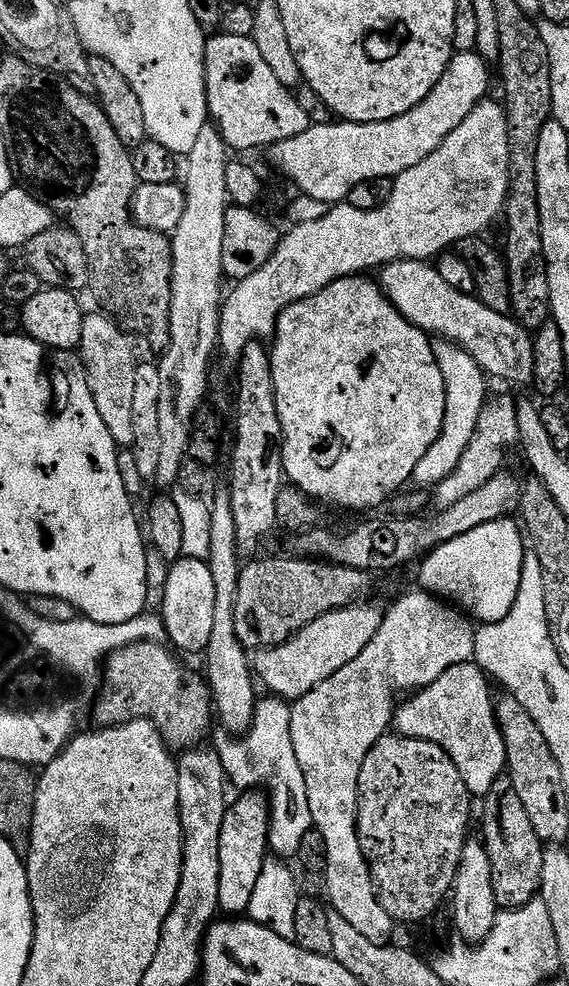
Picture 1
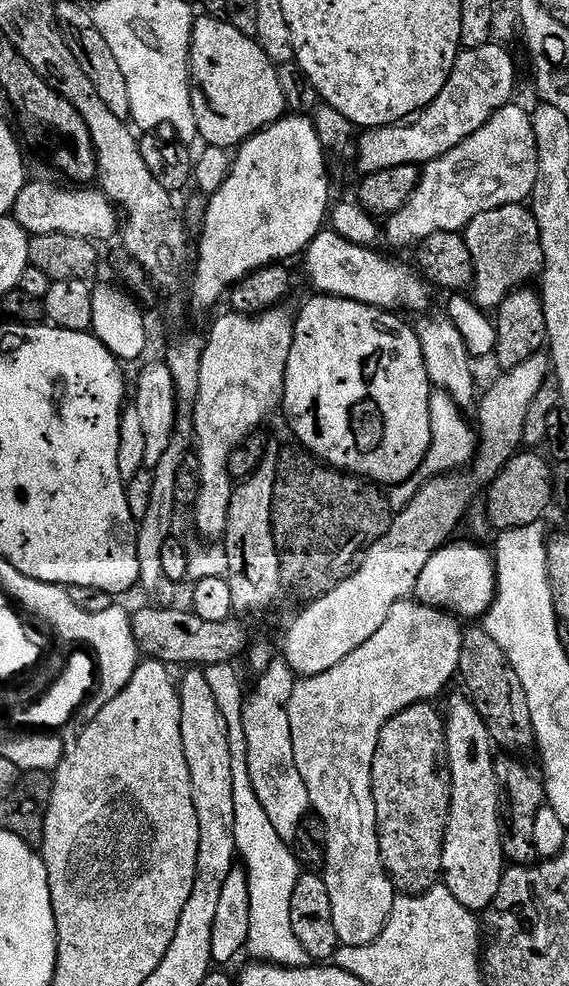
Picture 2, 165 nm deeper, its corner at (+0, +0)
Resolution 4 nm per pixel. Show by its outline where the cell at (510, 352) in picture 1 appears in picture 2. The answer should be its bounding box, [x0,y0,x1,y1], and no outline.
[303,230,429,310]

